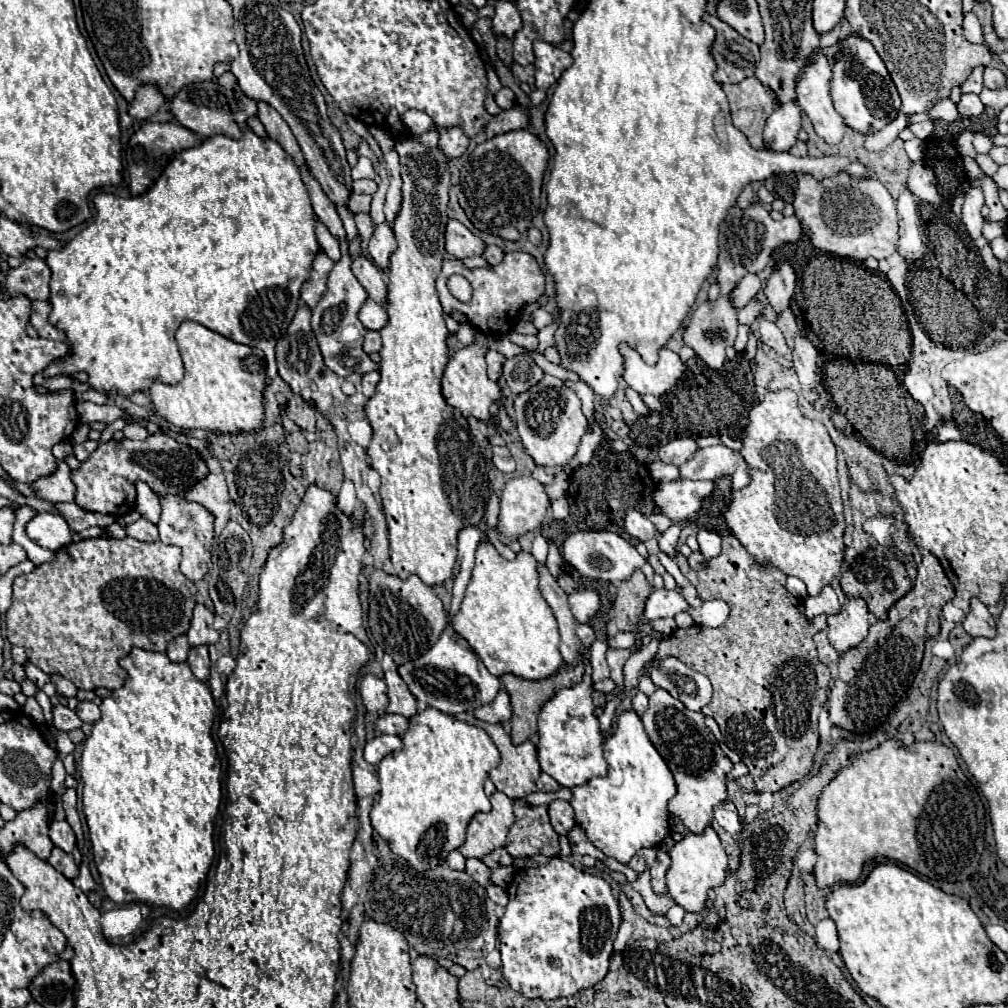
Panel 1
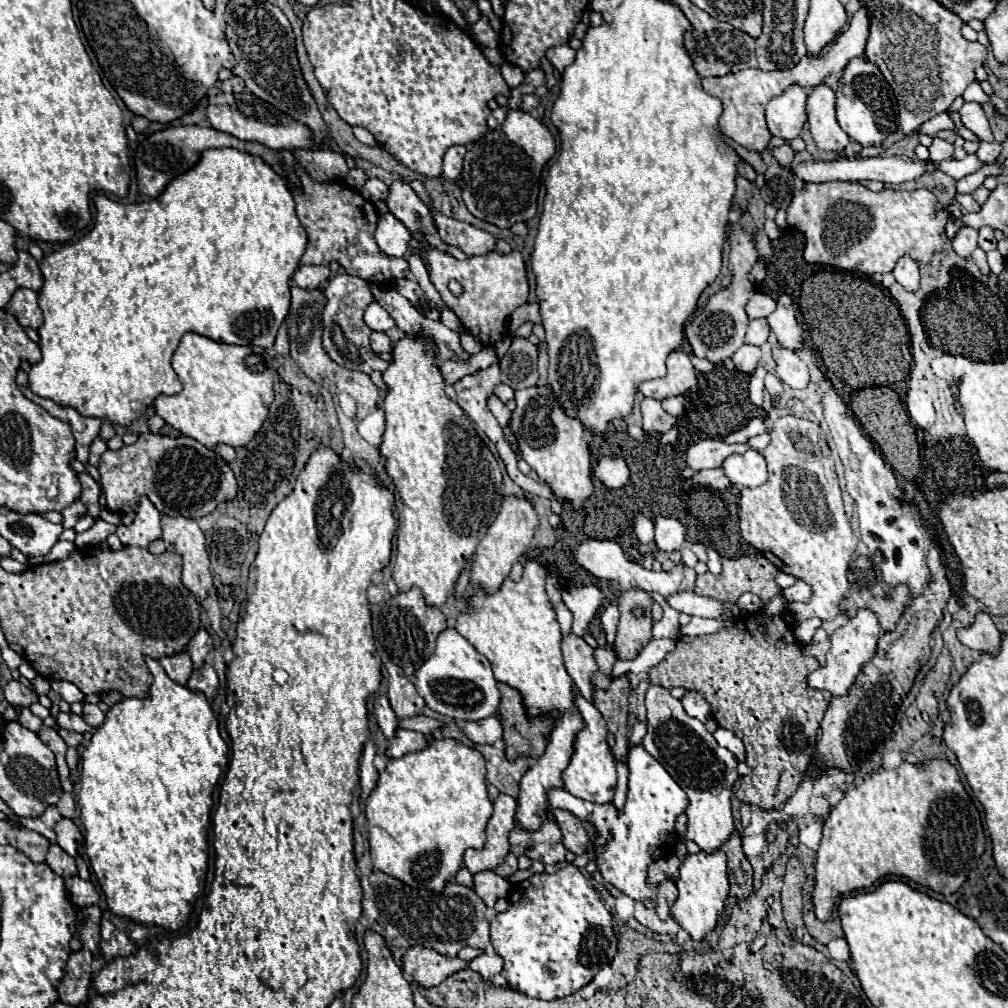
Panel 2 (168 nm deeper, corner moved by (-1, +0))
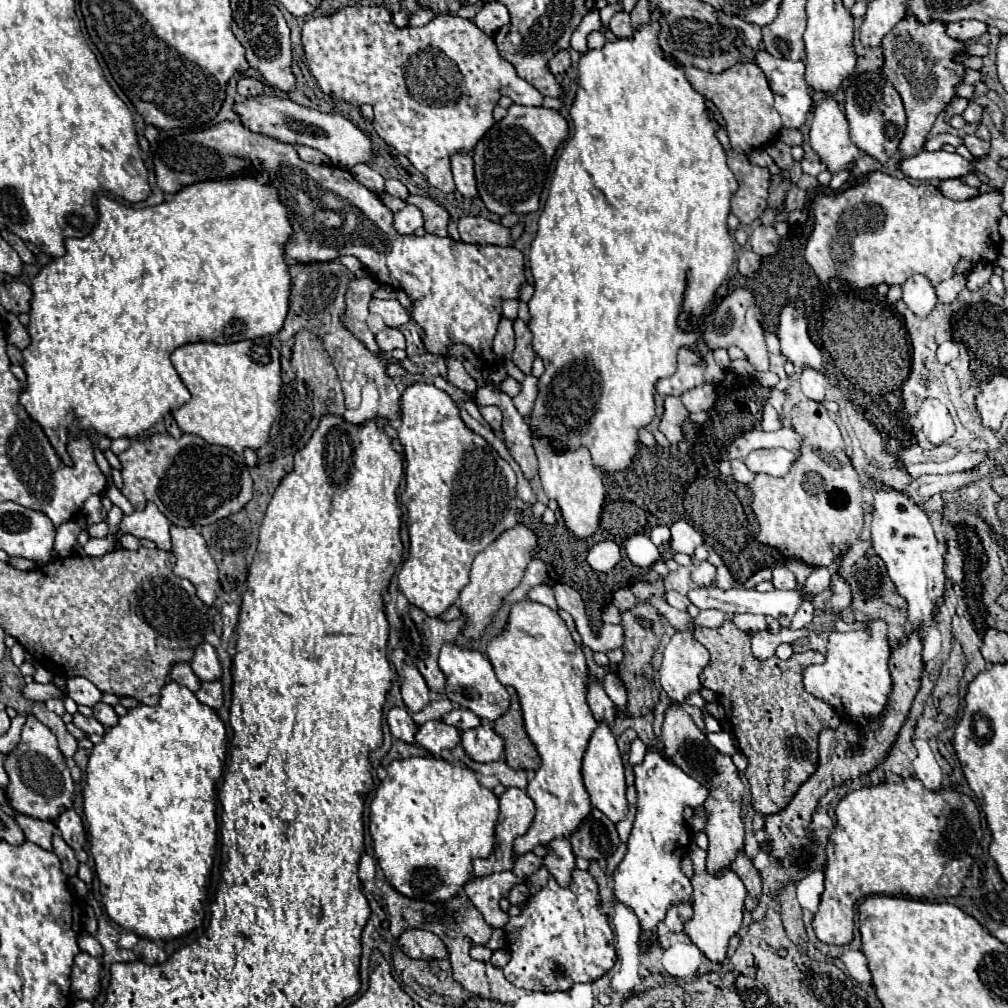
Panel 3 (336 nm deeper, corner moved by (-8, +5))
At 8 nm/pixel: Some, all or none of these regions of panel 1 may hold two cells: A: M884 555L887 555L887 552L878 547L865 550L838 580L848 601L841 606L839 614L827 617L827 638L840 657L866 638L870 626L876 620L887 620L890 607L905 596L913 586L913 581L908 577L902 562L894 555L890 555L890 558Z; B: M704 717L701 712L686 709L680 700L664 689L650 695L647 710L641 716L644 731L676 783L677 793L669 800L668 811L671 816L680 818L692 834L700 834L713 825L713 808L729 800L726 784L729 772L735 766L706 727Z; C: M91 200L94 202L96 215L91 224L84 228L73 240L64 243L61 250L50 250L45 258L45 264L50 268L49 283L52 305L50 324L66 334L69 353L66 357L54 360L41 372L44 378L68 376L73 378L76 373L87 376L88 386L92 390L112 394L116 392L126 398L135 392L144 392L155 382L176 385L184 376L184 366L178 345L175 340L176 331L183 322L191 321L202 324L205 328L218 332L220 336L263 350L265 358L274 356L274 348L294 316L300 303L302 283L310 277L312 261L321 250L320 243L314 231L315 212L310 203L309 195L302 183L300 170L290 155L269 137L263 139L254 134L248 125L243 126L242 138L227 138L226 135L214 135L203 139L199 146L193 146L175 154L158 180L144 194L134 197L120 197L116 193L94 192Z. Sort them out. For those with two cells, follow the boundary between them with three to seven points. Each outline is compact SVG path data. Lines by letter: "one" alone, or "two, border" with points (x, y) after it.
A: two, border (848, 598), (860, 597), (865, 602), (869, 612), (876, 619)
B: one
C: one

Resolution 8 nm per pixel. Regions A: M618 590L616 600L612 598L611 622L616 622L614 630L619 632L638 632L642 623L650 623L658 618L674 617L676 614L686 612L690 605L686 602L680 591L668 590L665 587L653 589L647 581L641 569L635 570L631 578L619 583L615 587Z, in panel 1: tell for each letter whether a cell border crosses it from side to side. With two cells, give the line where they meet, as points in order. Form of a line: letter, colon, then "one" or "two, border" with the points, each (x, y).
A: two, border (652, 588), (644, 602), (640, 618), (641, 623)

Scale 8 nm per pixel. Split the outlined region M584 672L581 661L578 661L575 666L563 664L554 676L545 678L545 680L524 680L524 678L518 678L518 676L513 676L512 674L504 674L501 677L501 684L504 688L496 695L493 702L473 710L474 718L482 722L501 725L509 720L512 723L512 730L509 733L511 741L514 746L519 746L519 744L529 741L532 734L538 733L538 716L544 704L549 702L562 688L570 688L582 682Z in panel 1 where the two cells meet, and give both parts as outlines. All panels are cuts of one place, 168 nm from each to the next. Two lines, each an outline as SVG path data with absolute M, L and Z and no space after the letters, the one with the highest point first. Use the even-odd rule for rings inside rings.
M578 661L575 666L563 664L554 676L545 678L545 680L532 681L518 678L518 676L513 676L512 674L502 675L501 684L508 693L512 709L512 716L509 720L512 723L512 730L509 735L514 746L519 746L519 744L529 741L532 734L538 733L538 716L540 715L544 704L549 702L549 700L562 690L562 688L570 688L571 686L576 686L576 684L582 682L584 672L581 661Z
M503 688L490 704L480 706L473 710L474 718L490 724L503 724L510 720L512 709L508 693Z

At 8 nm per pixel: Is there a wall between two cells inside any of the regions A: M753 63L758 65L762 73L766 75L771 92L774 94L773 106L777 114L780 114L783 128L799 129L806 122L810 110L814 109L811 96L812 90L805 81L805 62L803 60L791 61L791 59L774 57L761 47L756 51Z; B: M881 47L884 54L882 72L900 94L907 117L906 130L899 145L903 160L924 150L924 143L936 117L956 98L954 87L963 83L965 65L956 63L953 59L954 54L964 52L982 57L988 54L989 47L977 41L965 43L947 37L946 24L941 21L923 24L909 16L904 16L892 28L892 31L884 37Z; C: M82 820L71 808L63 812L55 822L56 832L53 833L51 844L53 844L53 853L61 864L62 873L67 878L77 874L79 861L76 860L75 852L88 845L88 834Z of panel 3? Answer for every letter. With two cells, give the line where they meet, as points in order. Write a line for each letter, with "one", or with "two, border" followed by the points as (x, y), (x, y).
A: one
B: one
C: two, border (56, 831), (64, 841), (75, 851)

